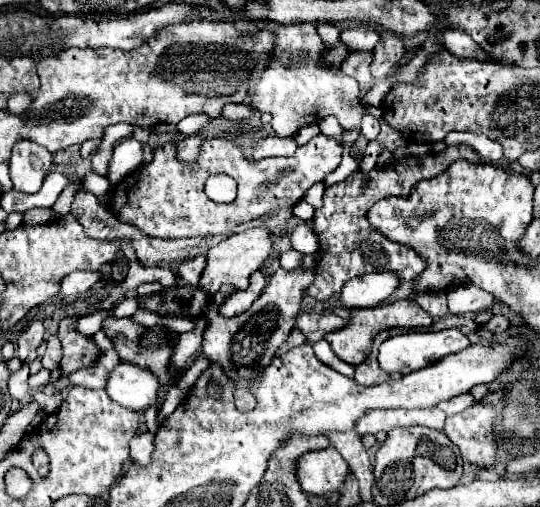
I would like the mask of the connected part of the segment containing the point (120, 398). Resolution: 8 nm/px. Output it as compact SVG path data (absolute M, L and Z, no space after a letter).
M119 364L119 366L111 372L111 376L109 376L109 380L107 380L107 394L109 394L109 398L115 400L119 406L141 412L141 410L147 410L151 404L157 402L159 386L161 386L161 382L159 382L159 378L157 378L157 374L155 374L153 370L149 370L149 368L139 368L137 364Z

